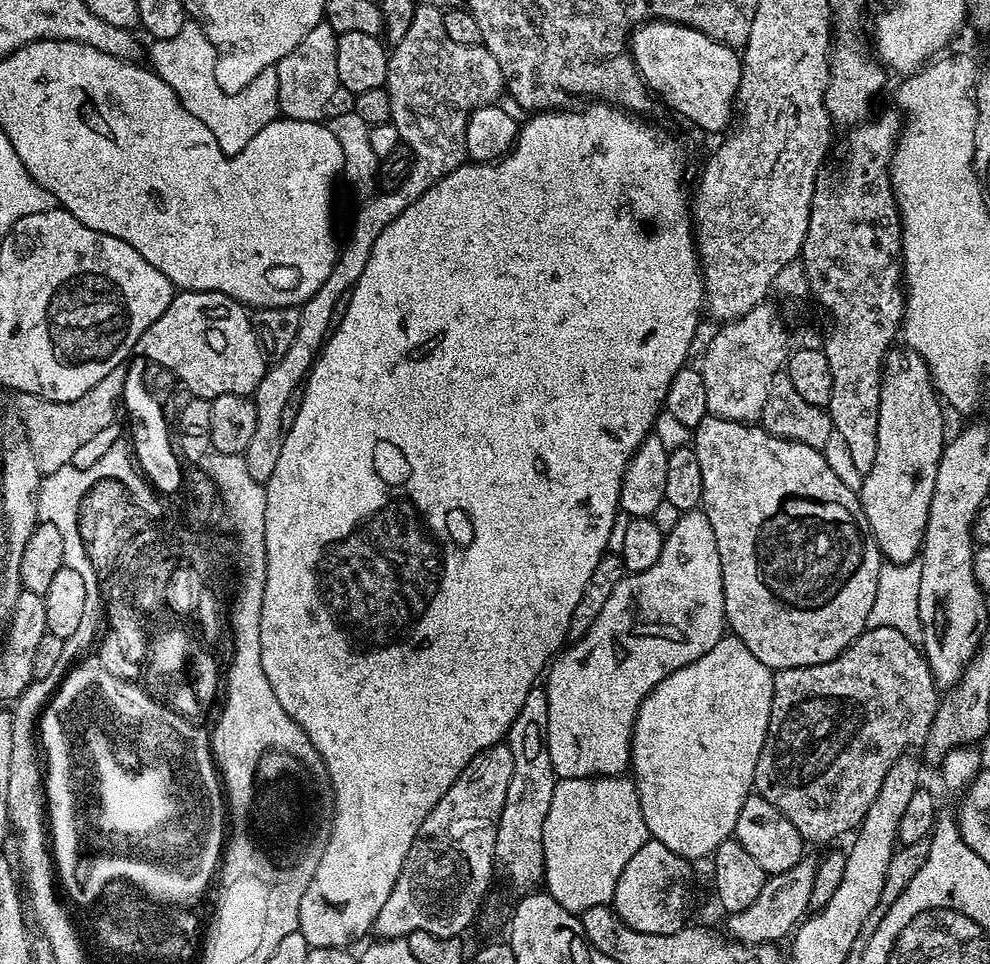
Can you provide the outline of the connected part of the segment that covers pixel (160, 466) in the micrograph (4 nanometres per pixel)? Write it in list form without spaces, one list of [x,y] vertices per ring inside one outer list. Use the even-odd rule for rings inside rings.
[[[139,354],[129,359],[125,369],[126,382],[123,383],[121,403],[124,414],[127,414],[130,422],[128,436],[132,441],[132,454],[137,467],[144,473],[145,480],[156,489],[157,493],[172,496],[172,493],[181,491],[184,478],[179,464],[180,460],[176,454],[171,427],[166,426],[165,405],[150,394],[144,382],[144,370],[147,363],[145,357]]]

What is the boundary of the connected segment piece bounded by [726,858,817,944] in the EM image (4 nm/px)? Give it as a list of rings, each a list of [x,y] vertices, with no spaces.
[[[811,858],[800,860],[790,870],[771,873],[765,879],[758,898],[744,910],[738,910],[727,917],[727,935],[741,944],[776,944],[780,939],[791,937],[794,929],[809,915],[810,889],[814,887],[817,861]]]

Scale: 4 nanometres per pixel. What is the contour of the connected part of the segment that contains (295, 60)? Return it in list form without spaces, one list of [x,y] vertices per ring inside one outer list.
[[[322,22],[294,46],[286,58],[276,63],[278,74],[278,102],[280,111],[290,120],[320,120],[323,112],[327,110],[328,103],[335,98],[340,88],[338,78],[338,46],[336,37],[338,33]]]

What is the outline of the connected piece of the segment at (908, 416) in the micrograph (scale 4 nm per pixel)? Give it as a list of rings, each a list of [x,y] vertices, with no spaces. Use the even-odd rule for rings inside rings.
[[[907,346],[889,348],[880,374],[878,454],[858,490],[866,522],[887,563],[905,564],[917,559],[924,544],[934,478],[938,478],[938,462],[946,443],[943,411],[924,359]]]

